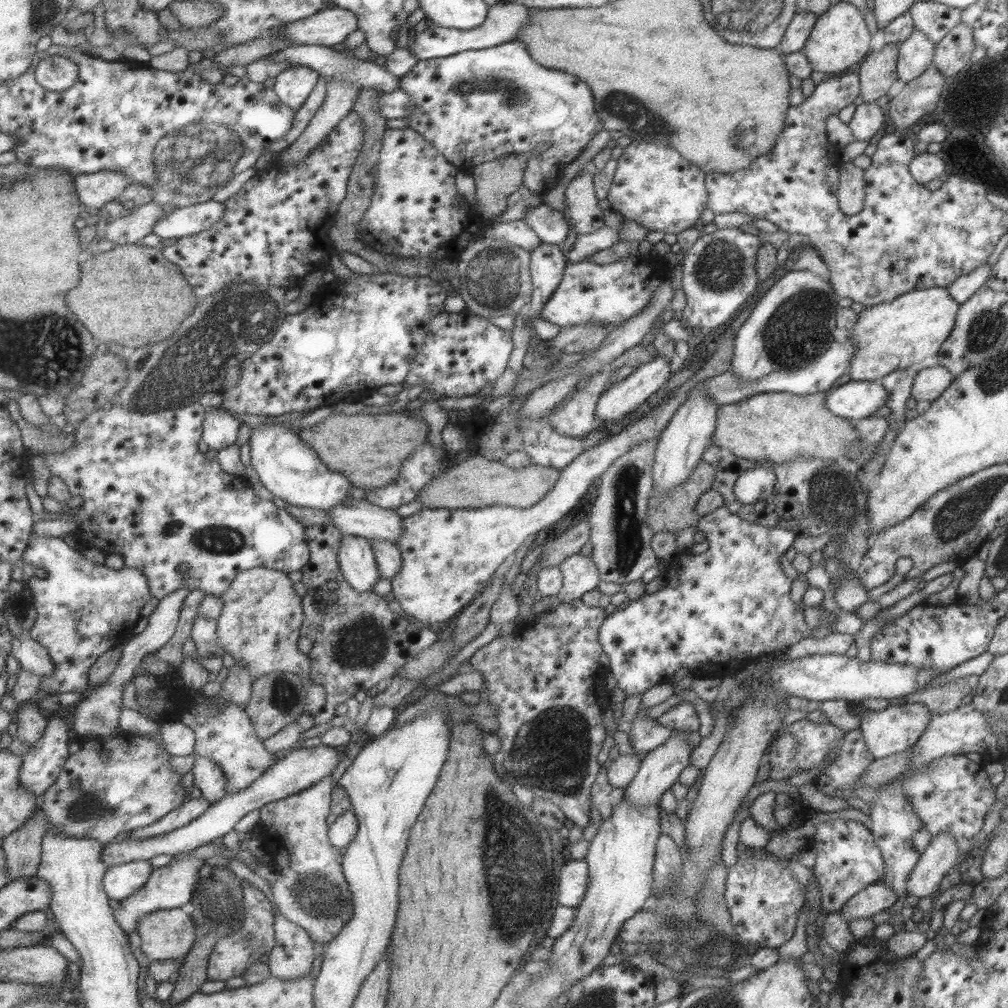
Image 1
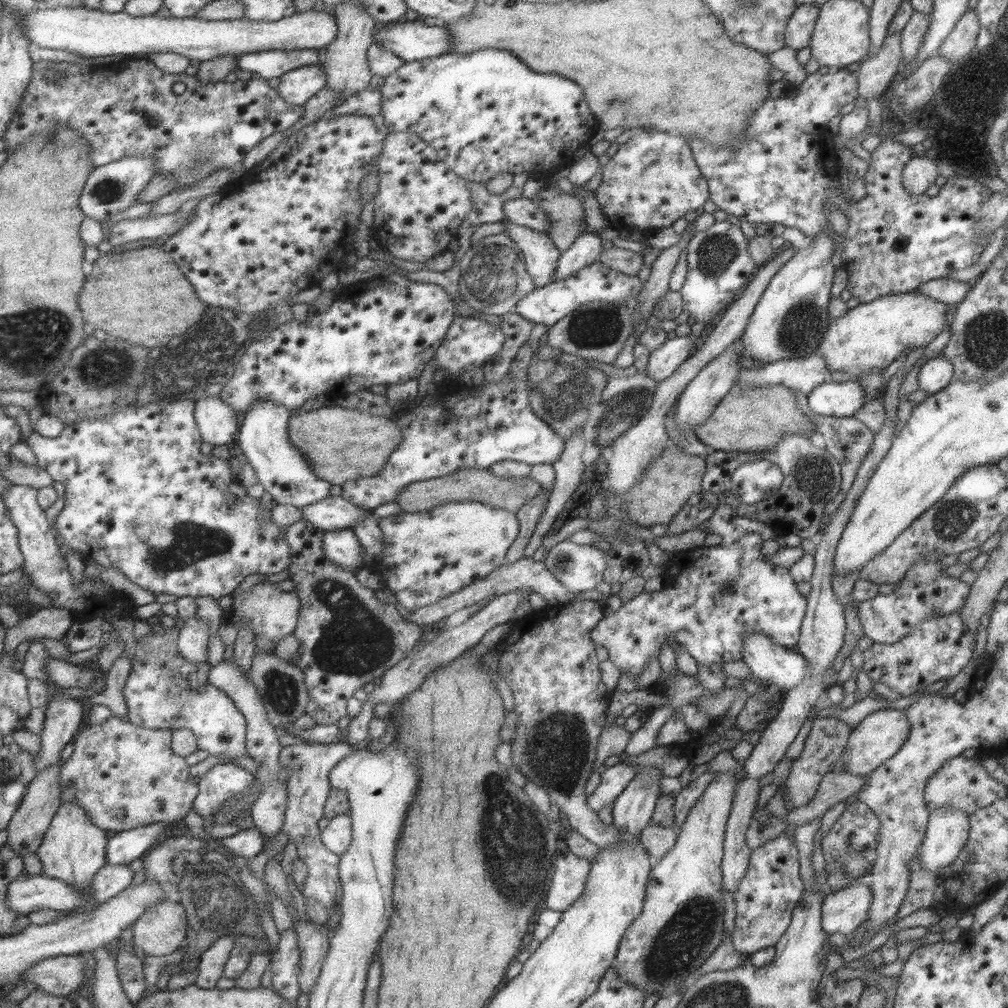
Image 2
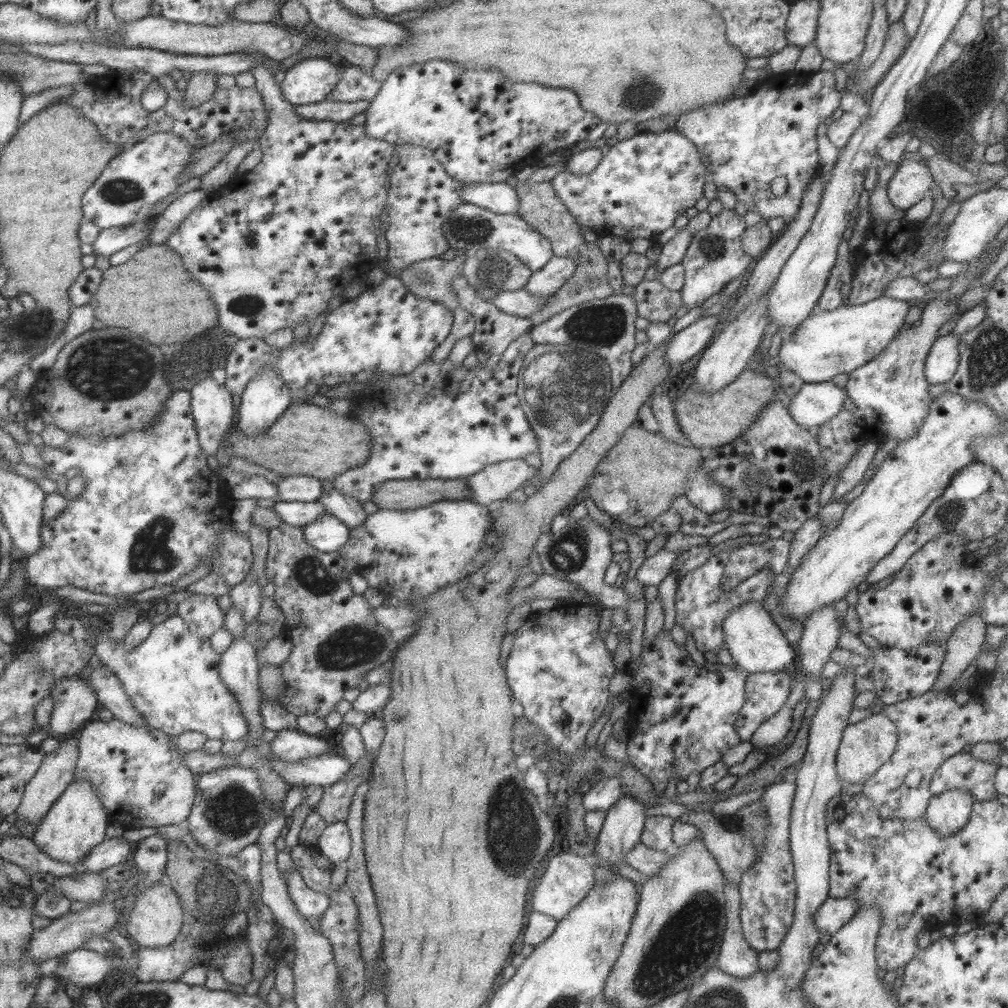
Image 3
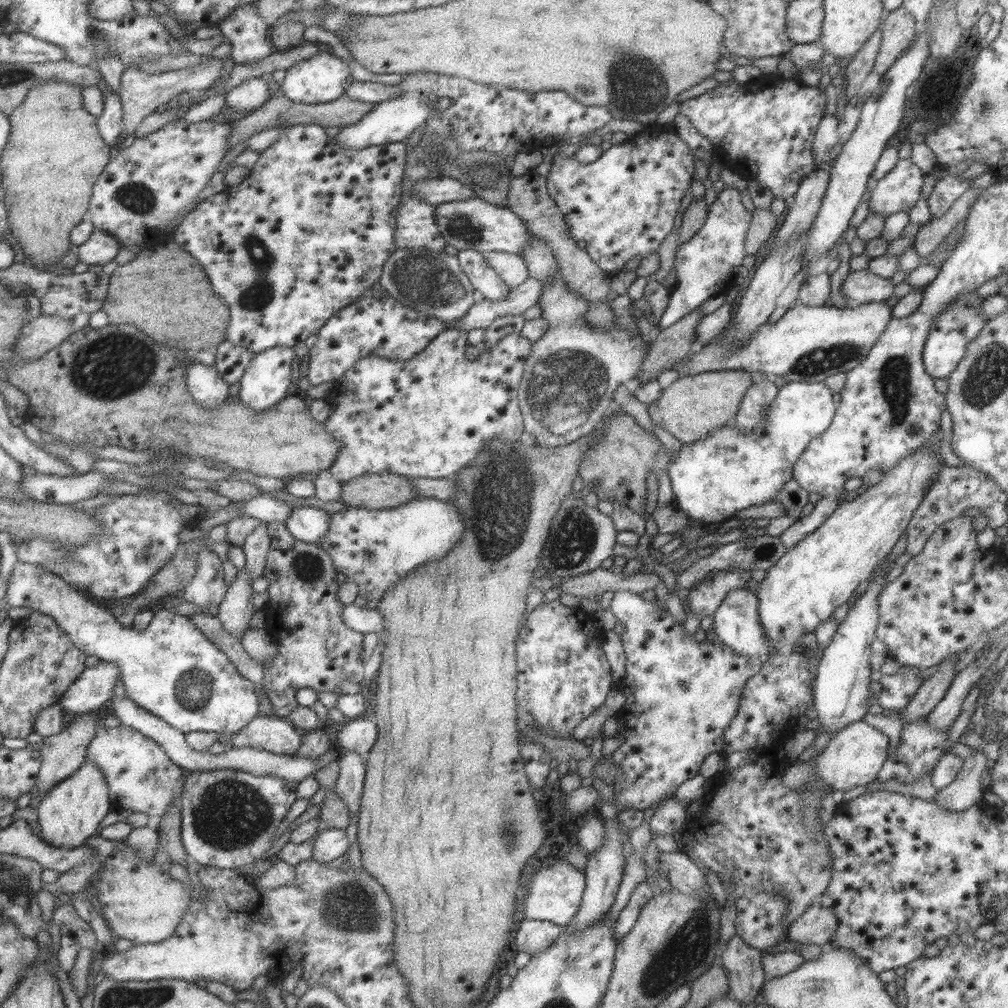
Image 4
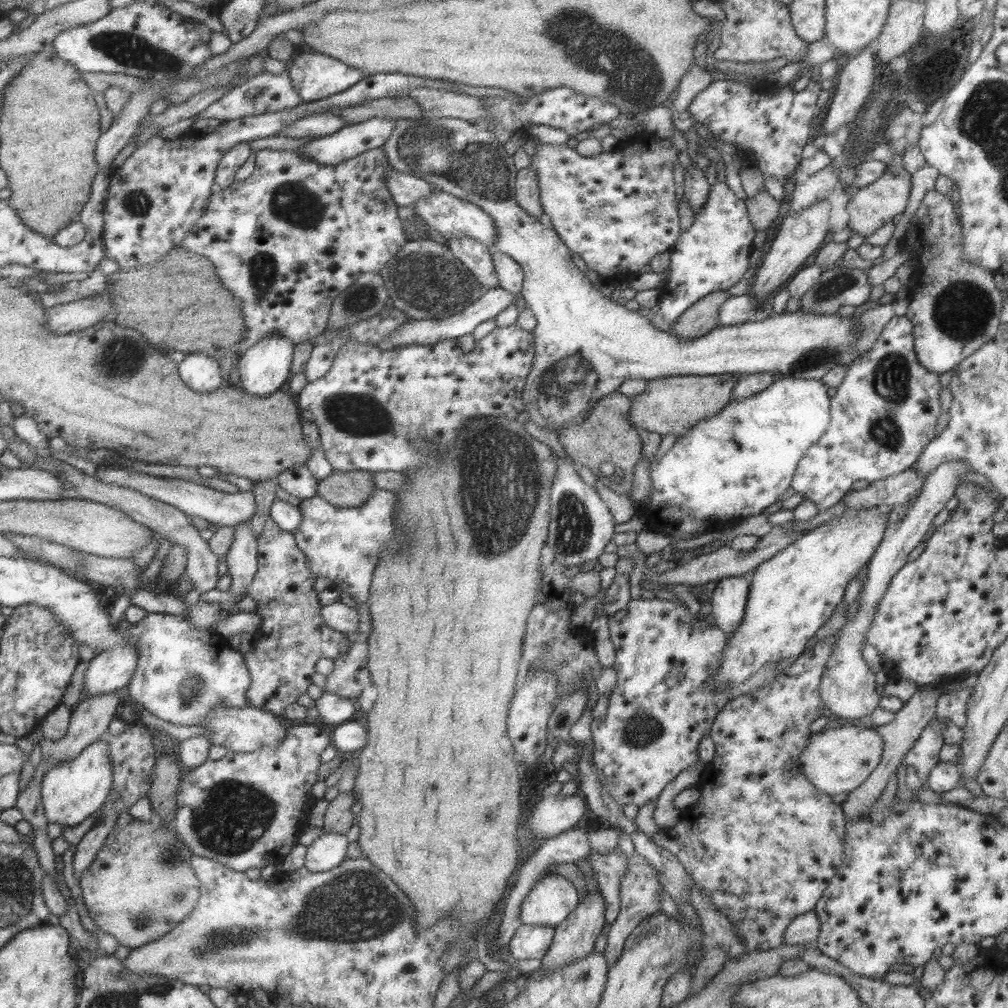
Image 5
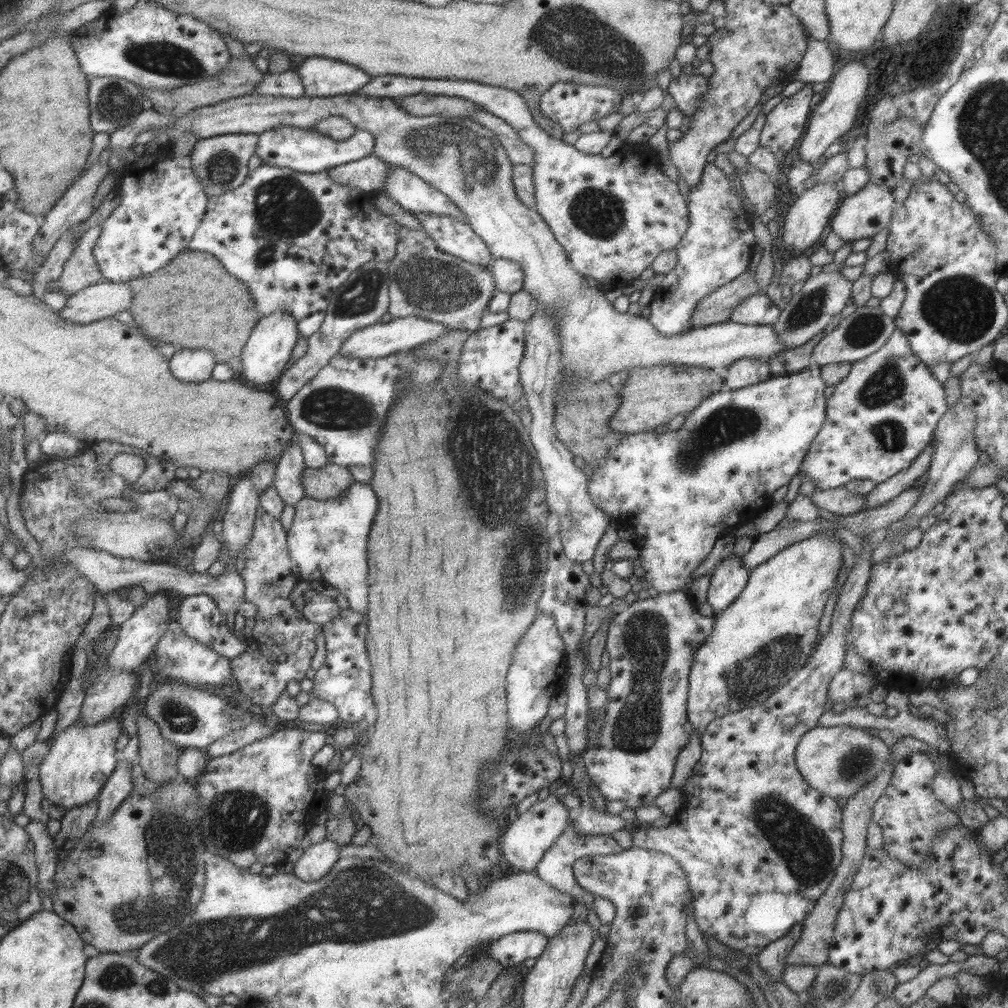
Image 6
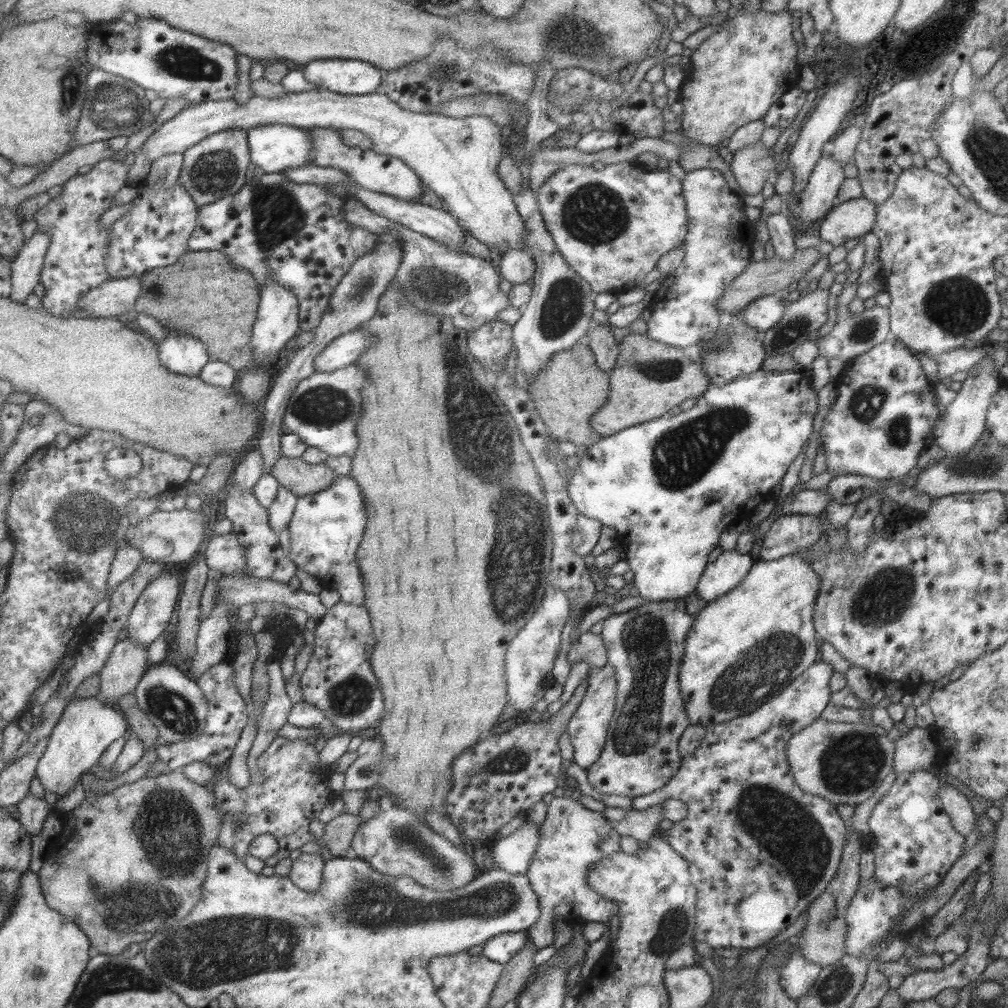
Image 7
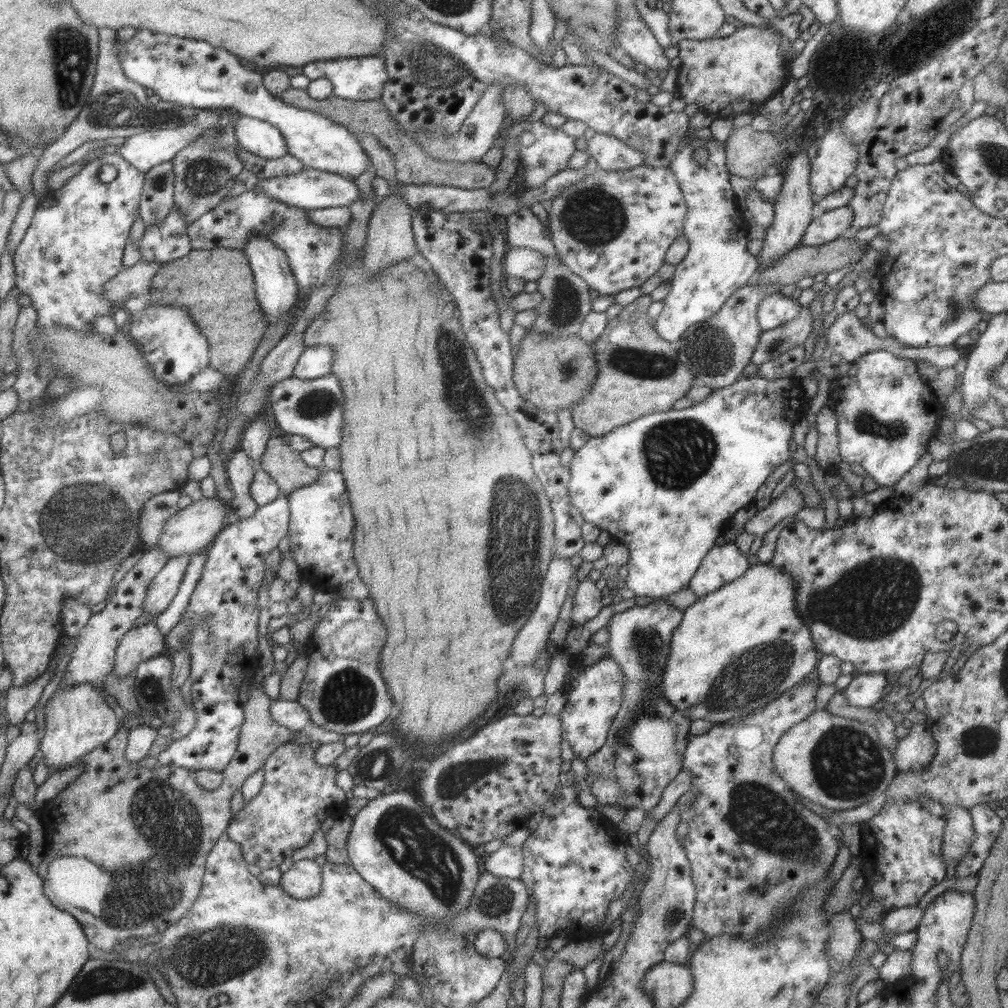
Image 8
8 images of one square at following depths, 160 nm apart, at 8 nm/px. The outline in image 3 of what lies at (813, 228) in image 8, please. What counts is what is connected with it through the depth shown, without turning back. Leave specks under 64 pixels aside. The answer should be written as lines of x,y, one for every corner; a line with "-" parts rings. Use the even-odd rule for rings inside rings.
900,160
897,170
887,183
886,195
898,212
905,211
929,195
929,190
934,185
933,181
927,166
919,160

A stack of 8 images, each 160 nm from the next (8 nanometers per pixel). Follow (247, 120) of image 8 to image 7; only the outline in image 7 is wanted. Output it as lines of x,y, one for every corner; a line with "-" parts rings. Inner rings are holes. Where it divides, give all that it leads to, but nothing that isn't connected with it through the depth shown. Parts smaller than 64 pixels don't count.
284,124
248,128
250,162
265,173
311,164
310,138
305,129

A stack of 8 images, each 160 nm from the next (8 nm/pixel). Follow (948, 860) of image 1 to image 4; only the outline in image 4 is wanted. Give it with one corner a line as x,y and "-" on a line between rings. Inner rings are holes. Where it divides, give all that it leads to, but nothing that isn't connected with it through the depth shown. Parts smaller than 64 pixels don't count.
973,751
972,755
962,759
961,768
955,778
945,788
937,791
933,802
938,807
955,812
981,802
980,777
987,764
985,754

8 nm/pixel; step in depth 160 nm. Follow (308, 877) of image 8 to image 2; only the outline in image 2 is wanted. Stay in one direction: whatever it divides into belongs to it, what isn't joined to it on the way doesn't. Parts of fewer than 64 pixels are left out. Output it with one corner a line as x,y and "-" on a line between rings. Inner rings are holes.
348,813
328,819
325,828
320,831
320,838
329,853
341,857
347,851
352,838
352,820

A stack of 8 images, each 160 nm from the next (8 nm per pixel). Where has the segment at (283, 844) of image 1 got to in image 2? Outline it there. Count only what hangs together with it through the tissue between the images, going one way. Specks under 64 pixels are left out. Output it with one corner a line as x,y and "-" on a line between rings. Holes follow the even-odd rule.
334,740
332,743
306,742
291,744
280,749
278,763
288,768
286,778
286,809
282,824
282,833
285,833
287,843
297,848
297,858
307,868
307,877
303,881
301,894
305,899
315,899
328,915
333,914
332,908
341,904
341,882
338,878
340,858
329,853
321,843
320,830
317,826
322,817
324,802
326,801
331,785
328,779
333,765
351,753
350,745
343,740

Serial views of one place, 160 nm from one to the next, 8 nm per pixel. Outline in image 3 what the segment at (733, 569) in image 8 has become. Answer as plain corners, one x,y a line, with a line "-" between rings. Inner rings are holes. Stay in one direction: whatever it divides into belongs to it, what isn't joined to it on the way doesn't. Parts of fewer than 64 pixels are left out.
746,602
730,610
722,620
722,635
725,648
737,666
748,673
778,671
791,667
795,652
767,613
756,602

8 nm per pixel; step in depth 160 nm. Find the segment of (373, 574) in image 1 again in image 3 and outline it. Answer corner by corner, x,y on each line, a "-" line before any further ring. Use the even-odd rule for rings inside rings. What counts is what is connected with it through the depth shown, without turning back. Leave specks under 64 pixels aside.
329,514
318,516
302,526
305,542
318,551
333,552
346,541
349,527

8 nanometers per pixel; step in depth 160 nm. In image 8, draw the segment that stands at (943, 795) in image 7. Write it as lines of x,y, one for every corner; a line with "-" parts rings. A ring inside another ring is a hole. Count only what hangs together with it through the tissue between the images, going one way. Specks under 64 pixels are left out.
960,806
947,808
946,825
942,834
941,857
943,863
960,861
965,857
973,841
972,818
968,809

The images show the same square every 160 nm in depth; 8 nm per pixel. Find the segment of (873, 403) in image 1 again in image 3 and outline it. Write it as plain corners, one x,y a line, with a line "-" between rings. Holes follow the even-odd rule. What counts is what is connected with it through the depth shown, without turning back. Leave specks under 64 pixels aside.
830,381
803,383
789,400
786,412
795,425
805,431
814,431
843,410
845,390

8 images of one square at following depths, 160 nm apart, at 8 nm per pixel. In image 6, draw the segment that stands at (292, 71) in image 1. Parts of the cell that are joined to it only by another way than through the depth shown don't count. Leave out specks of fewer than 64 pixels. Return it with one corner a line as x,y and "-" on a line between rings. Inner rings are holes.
320,56
305,57
297,68
297,74
304,94
309,96
352,94
372,77
352,64

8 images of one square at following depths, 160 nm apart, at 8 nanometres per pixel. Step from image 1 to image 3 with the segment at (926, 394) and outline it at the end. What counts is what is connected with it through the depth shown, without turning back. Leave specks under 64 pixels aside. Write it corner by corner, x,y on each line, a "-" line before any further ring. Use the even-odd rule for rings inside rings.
952,331
937,335
931,344
924,362
924,376
927,384
947,383
956,372
961,336

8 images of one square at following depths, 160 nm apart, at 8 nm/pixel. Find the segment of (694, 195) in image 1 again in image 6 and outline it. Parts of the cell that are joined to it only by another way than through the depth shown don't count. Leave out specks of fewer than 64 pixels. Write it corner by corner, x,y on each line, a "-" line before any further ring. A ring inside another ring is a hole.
383,75
383,76
374,76
371,77
371,80
359,90
352,92
352,94
347,95
367,95
368,97
377,97
377,98
394,98
395,96
409,96
412,94
417,94
420,92
424,93
433,93
434,95
447,95
447,96
456,96
471,102
474,102
477,106
482,107
487,112
497,116
501,120
504,120
513,130
517,133
517,136
525,143
527,146
530,146
533,149
533,167
532,167
532,179
534,184
534,199
536,204
533,206
533,210
545,221
545,224
549,227
549,230
553,233
554,239
557,241
557,244
563,250
566,251
568,262
570,267
573,270
576,270
581,276
585,278
593,278
596,280
598,287
604,290
613,290
615,288
622,289
625,286
631,284
632,279
637,279
639,274
649,268
652,265
653,259
660,253
669,249
674,249
677,246
677,243
680,241
680,238
685,234
687,227
687,208
686,208
686,198
681,195
681,192
677,189
677,183
670,180
665,174
662,174
658,169
657,160
653,158
652,162
647,158
645,160
645,152
637,158
631,150
625,150
623,154
613,154
608,158
602,158
600,155
585,155
578,150
575,150
575,147
568,143
563,143
563,141
550,137
535,123
532,121
531,114
527,109
526,102
524,98
521,98
519,94
515,91
509,90
508,88
491,86
486,84
479,84
475,81
470,80
459,80
459,79
431,79
431,78
411,78
410,76
395,76

